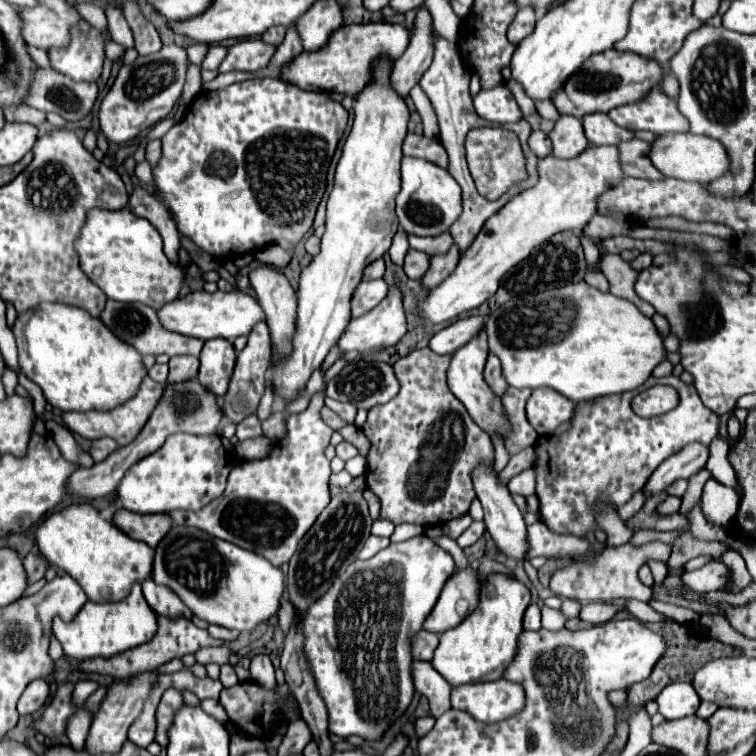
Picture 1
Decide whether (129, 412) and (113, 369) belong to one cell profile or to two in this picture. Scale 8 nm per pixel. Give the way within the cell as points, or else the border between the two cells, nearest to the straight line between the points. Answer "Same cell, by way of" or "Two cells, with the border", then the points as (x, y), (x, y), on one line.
Two cells, with the border (63, 413), (68, 411), (114, 410), (122, 403), (132, 400), (137, 395), (142, 381), (148, 377)

